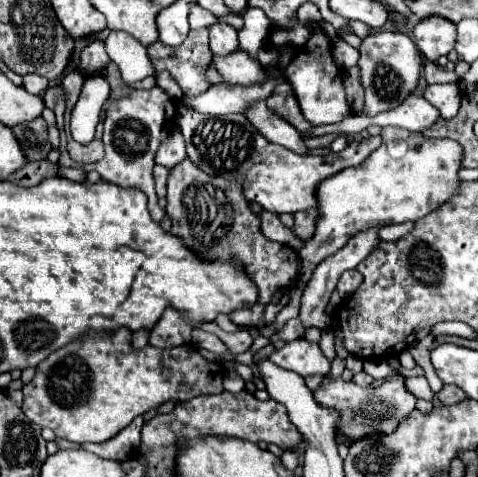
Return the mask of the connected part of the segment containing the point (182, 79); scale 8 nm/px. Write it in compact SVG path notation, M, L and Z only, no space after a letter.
M206 29L190 31L186 41L180 43L178 47L168 47L162 41L156 41L148 47L148 57L152 61L156 75L160 71L168 71L176 79L176 83L180 85L184 95L188 95L188 97L200 95L210 87L210 83L206 83L206 71L210 69L210 63L212 63L212 51L208 47L208 31Z

